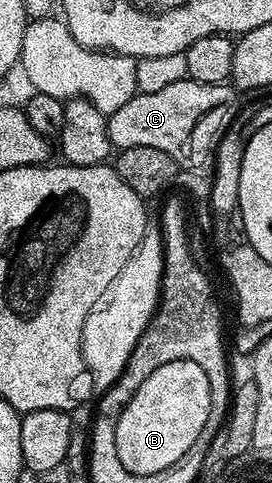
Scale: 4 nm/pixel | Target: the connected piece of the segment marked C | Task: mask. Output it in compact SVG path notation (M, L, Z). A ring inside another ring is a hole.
M187 77L176 84L168 84L168 88L160 92L137 93L124 108L116 108L116 112L109 115L106 131L110 133L110 145L119 151L147 145L172 156L179 167L201 167L202 161L215 153L218 141L235 125L237 96L233 85L200 84Z

